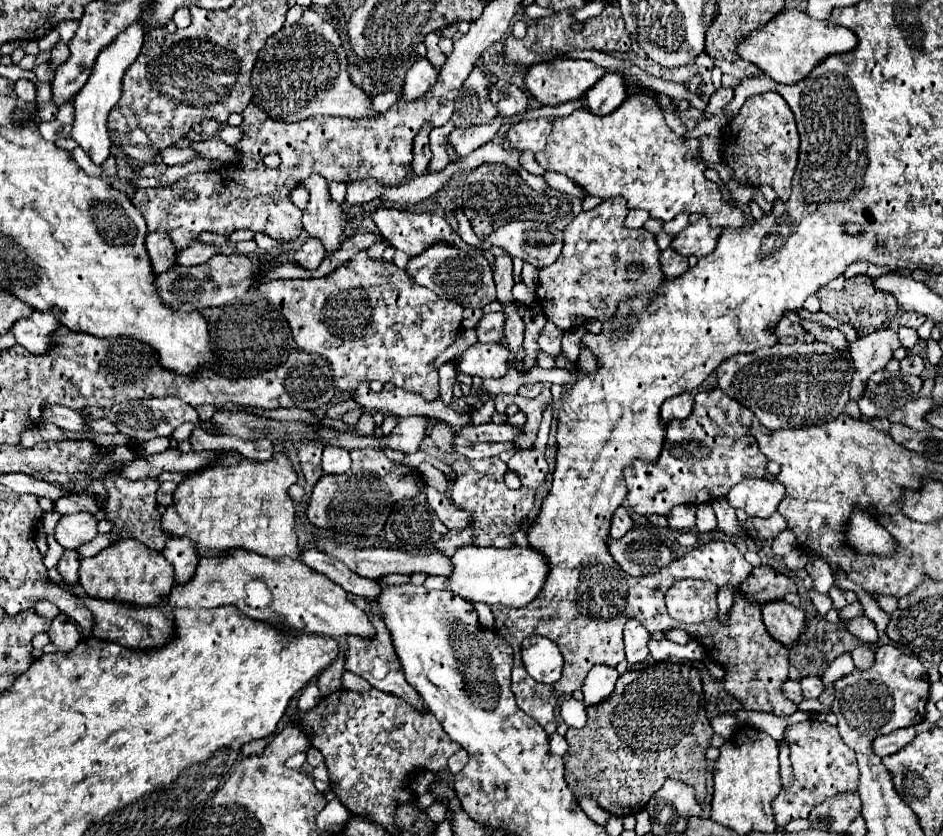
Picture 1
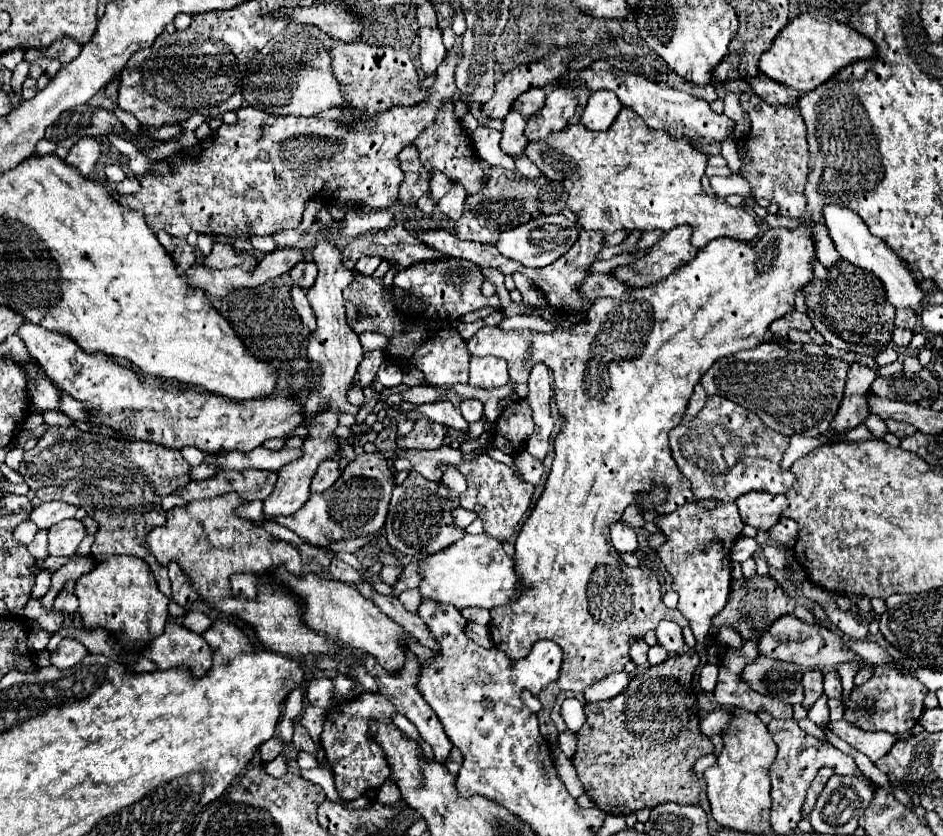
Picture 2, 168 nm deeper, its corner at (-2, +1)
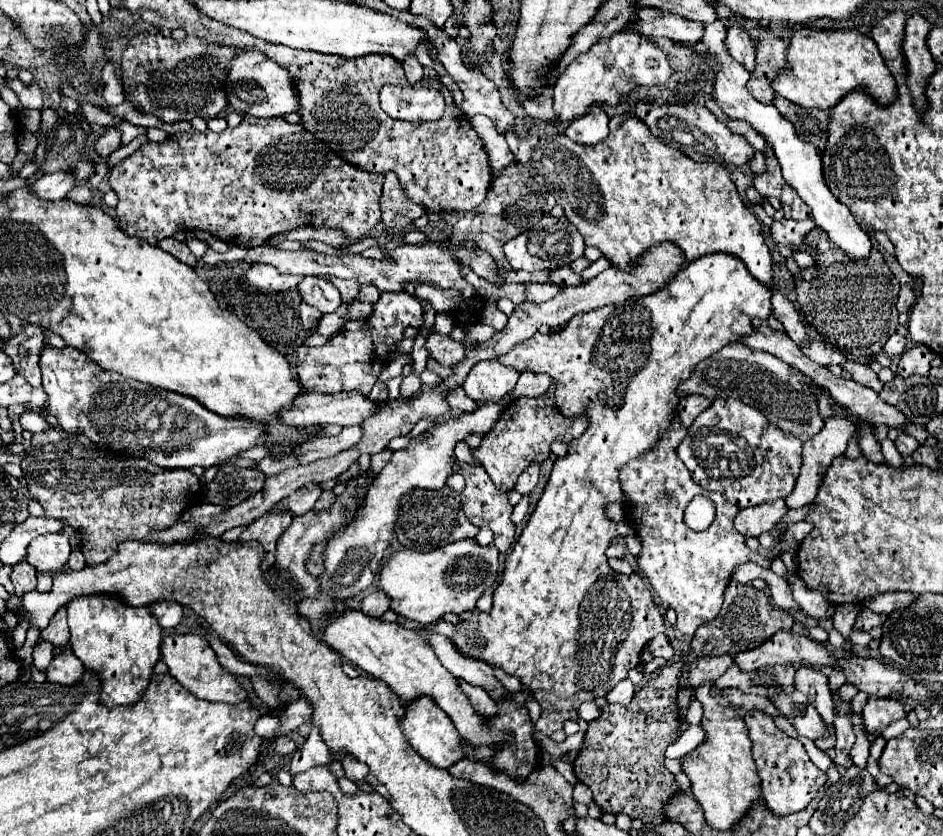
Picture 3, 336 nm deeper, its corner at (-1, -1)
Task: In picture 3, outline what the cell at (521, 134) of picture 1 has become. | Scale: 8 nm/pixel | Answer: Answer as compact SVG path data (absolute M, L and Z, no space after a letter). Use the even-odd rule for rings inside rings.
M627 26L621 32L613 34L609 40L597 42L589 52L577 56L577 60L573 60L569 68L559 76L553 86L557 122L567 122L583 116L587 106L591 106L593 102L617 104L621 94L629 92L633 86L665 84L671 74L673 70L665 52L661 52L655 44L647 42L637 32L633 32L631 26Z

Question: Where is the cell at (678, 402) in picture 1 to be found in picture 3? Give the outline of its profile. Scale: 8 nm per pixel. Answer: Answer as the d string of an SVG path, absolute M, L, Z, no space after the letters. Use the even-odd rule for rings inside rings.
M689 394L681 398L681 408L677 410L677 416L681 420L681 424L687 428L697 416L699 412L703 412L705 408L709 408L711 400L705 396L697 396L697 394Z

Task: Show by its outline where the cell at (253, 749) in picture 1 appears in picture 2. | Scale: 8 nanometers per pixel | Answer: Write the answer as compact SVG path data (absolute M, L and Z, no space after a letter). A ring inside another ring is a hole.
M278 736L270 738L268 742L264 742L264 744L260 746L260 758L262 758L264 764L270 762L270 760L274 760L274 758L280 756L282 752L284 752L284 742L282 742Z

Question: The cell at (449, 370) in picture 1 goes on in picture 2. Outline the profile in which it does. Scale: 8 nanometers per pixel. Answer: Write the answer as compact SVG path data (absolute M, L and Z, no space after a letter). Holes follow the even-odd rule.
M434 402L434 404L420 404L420 406L402 406L406 408L406 412L410 414L418 414L418 416L426 416L432 422L444 424L452 430L456 430L458 434L464 434L468 430L468 422L462 418L462 414L452 406L452 402Z

